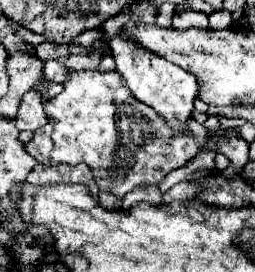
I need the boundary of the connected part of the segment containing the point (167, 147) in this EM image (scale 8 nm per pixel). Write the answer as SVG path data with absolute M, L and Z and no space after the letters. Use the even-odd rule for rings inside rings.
M71 70L63 92L45 102L45 114L49 122L33 132L33 138L29 140L25 150L39 164L45 164L45 166L55 166L55 164L75 166L81 162L87 164L93 170L97 186L105 192L111 192L115 198L123 198L127 192L131 192L135 186L143 182L159 184L171 170L181 168L191 158L195 158L199 154L199 148L207 142L207 128L193 118L187 122L187 128L189 128L187 136L181 136L179 132L173 132L171 128L167 128L165 120L157 116L153 108L133 98L133 94L129 92L119 72Z

